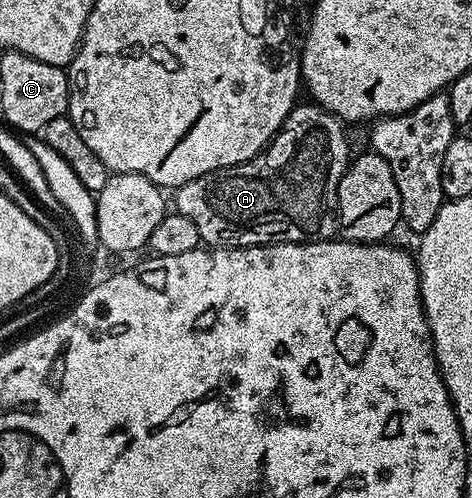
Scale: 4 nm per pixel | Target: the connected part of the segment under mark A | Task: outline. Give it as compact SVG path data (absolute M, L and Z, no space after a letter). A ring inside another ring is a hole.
M306 101L300 105L294 106L293 112L283 121L281 130L273 136L268 147L262 154L257 155L254 159L249 159L246 163L240 163L234 167L224 167L218 171L211 173L203 173L199 177L195 177L191 181L187 181L183 186L176 188L177 207L176 214L183 217L191 217L191 221L195 221L195 229L199 229L199 237L202 244L208 245L210 248L219 247L259 247L266 243L307 243L310 241L329 241L338 234L339 224L337 222L337 190L339 189L339 181L343 177L345 168L351 162L351 154L349 155L349 143L345 140L345 131L342 120L332 115L330 111L324 111L323 108L314 105L312 102Z

